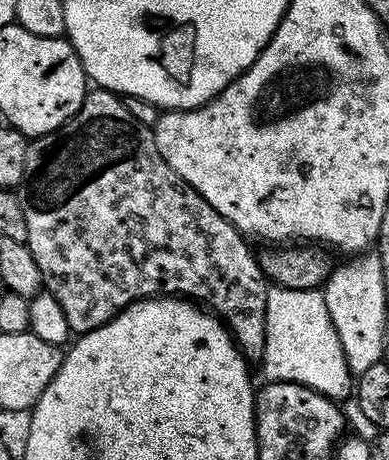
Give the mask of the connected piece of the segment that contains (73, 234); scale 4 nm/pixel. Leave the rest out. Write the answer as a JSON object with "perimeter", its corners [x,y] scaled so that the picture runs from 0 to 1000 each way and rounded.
{"perimeter":[[[242,189],[237,196],[221,198],[203,239],[170,270],[144,278],[123,296],[77,302],[69,326],[69,363],[59,367],[59,396],[49,411],[49,424],[59,448],[59,474],[69,474],[64,530],[80,543],[80,561],[90,561],[90,572],[100,578],[113,633],[129,635],[141,648],[141,657],[152,657],[152,665],[172,691],[180,724],[239,722],[254,709],[298,691],[324,665],[352,652],[378,652],[388,643],[463,643],[514,657],[535,676],[545,678],[589,715],[632,785],[679,785],[681,685],[686,683],[686,639],[694,620],[684,611],[668,563],[656,554],[656,548],[650,557],[648,543],[640,541],[643,524],[625,507],[602,487],[584,483],[584,474],[573,474],[573,465],[563,465],[563,457],[553,457],[553,448],[542,448],[542,439],[532,439],[532,430],[514,426],[478,391],[460,387],[460,378],[450,378],[450,370],[440,370],[440,361],[429,361],[419,335],[409,335],[409,317],[393,298],[391,276],[357,265],[357,257],[347,257],[347,248],[337,248],[337,239],[326,239],[321,220],[308,207]]]}

